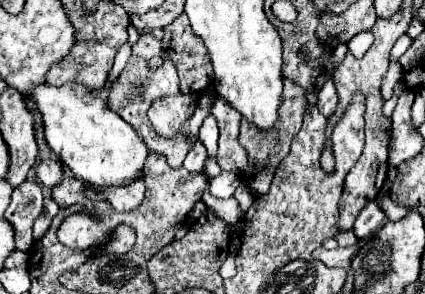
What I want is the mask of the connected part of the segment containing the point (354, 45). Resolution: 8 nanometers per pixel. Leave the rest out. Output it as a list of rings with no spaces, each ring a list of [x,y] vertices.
[[[370,31],[360,32],[352,37],[347,43],[347,47],[352,55],[360,59],[360,57],[362,57],[362,55],[370,48],[373,40],[374,38]]]

